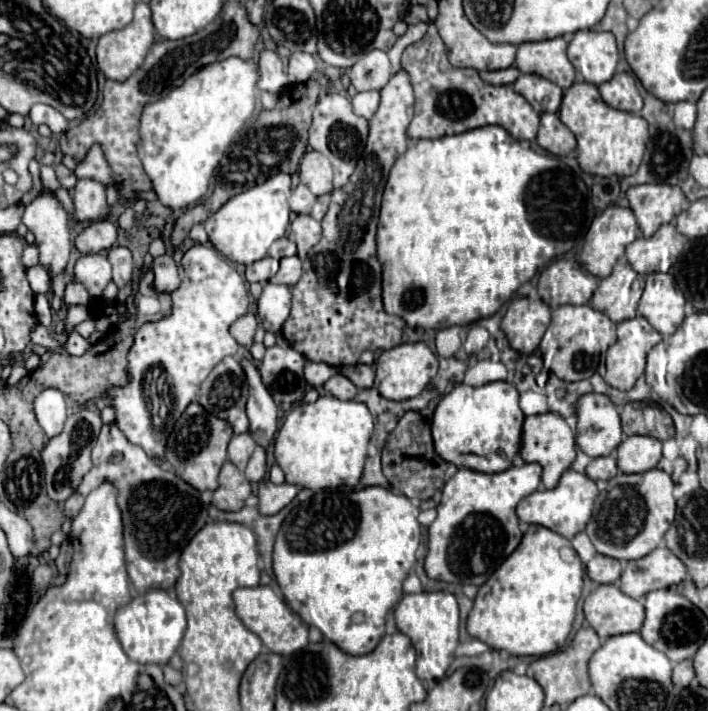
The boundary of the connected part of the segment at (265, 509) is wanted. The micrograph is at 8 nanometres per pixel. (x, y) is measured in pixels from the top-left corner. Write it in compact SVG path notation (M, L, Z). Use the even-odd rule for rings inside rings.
M262 481L258 489L258 499L260 499L260 513L262 515L276 515L280 509L284 509L298 493L298 487L294 485L274 485L272 481Z

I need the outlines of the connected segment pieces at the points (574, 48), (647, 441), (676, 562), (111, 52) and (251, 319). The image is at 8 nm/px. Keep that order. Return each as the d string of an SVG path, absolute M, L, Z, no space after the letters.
M576 31L568 45L568 59L586 83L606 83L618 63L618 49L612 33Z
M630 435L616 449L616 463L622 473L642 473L658 465L662 443L648 435Z
M658 547L642 559L628 561L622 577L620 591L640 599L654 589L678 585L686 577L684 563L666 547Z
M138 3L130 25L126 25L124 29L118 29L118 31L110 31L98 39L98 45L96 45L98 67L106 79L126 81L144 63L144 57L146 57L148 49L152 47L152 43L154 43L154 25L152 25L150 7L146 3Z
M244 315L242 319L234 321L232 327L230 327L230 333L232 337L244 347L244 349L250 349L252 343L254 343L254 333L256 333L256 317L254 315Z

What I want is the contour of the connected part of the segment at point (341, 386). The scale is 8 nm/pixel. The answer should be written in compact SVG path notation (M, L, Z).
M334 375L332 379L328 379L324 383L324 389L336 397L336 399L354 399L358 395L358 389L354 387L354 383L350 379L346 379L344 375Z

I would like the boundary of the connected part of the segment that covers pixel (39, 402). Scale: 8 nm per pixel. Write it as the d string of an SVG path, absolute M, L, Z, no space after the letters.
M46 389L34 399L36 419L48 437L56 437L66 423L66 397L58 389Z

